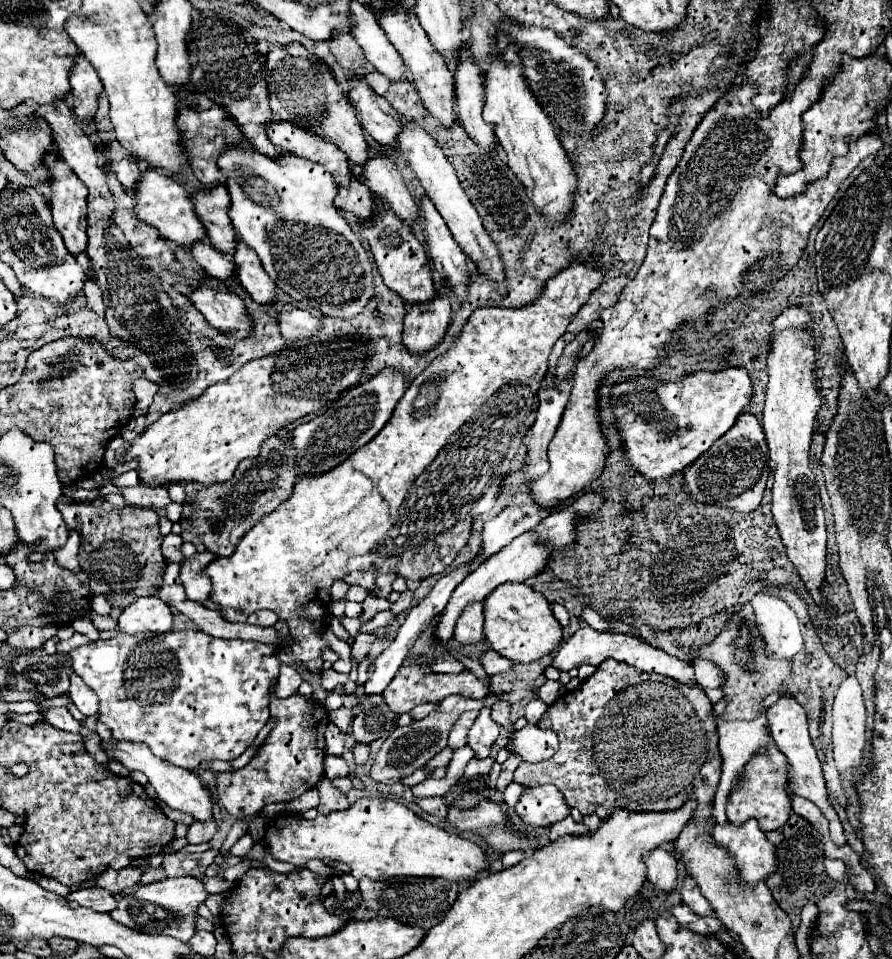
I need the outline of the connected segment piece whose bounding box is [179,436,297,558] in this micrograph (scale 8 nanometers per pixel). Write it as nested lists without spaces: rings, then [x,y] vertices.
[[[267,438],[261,444],[259,456],[243,460],[231,480],[211,486],[203,486],[199,482],[185,484],[187,496],[179,520],[183,528],[183,540],[191,544],[203,544],[217,558],[231,556],[245,532],[249,532],[253,524],[271,514],[281,502],[291,496],[295,478],[295,448],[291,448],[285,438]]]

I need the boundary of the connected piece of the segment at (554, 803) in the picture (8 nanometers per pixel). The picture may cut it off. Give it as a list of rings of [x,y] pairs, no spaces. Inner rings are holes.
[[[535,786],[535,788],[525,788],[517,806],[515,806],[517,816],[533,826],[551,826],[557,820],[569,816],[571,808],[567,806],[563,794],[555,786]]]

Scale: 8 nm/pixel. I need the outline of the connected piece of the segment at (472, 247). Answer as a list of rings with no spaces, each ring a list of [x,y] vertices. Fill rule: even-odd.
[[[405,122],[403,132],[399,134],[399,150],[401,150],[403,158],[409,162],[411,170],[417,174],[421,186],[427,190],[427,196],[431,198],[431,202],[435,204],[435,208],[439,210],[439,214],[445,218],[445,222],[447,222],[447,226],[449,226],[455,242],[461,246],[461,250],[467,254],[467,258],[489,280],[493,280],[497,284],[505,284],[505,264],[501,260],[501,252],[493,244],[493,240],[487,234],[487,230],[483,228],[481,216],[477,214],[475,206],[471,204],[471,200],[463,192],[459,180],[457,180],[457,176],[453,172],[453,166],[445,158],[445,154],[439,148],[439,144],[419,124]]]

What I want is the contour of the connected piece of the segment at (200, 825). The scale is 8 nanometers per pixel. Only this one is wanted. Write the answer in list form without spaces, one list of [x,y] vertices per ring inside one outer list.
[[[211,818],[207,822],[195,822],[189,826],[189,832],[187,832],[187,840],[189,844],[201,844],[201,842],[209,842],[217,832],[217,820]]]

